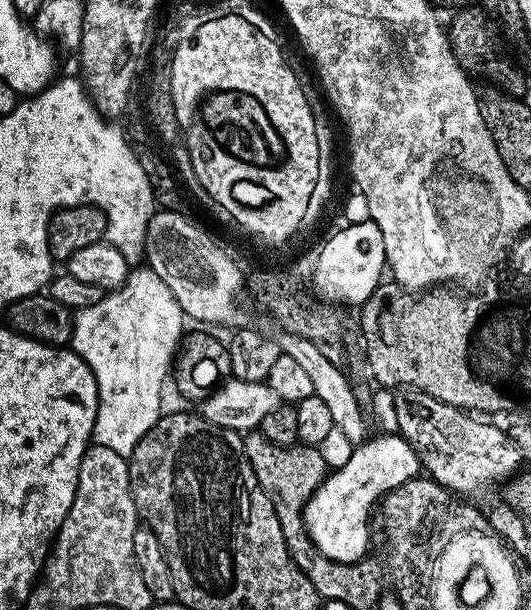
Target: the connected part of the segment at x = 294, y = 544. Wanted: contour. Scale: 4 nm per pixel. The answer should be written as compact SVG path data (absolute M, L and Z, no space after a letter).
M251 430L243 436L243 452L247 461L253 466L253 474L257 474L257 482L265 490L265 494L275 504L277 522L281 522L281 534L285 534L285 546L293 558L293 562L305 574L311 576L311 568L315 564L322 564L319 552L311 552L312 540L309 538L307 528L303 525L303 508L309 498L321 487L329 475L325 458L315 446L277 446L265 438L258 430Z

